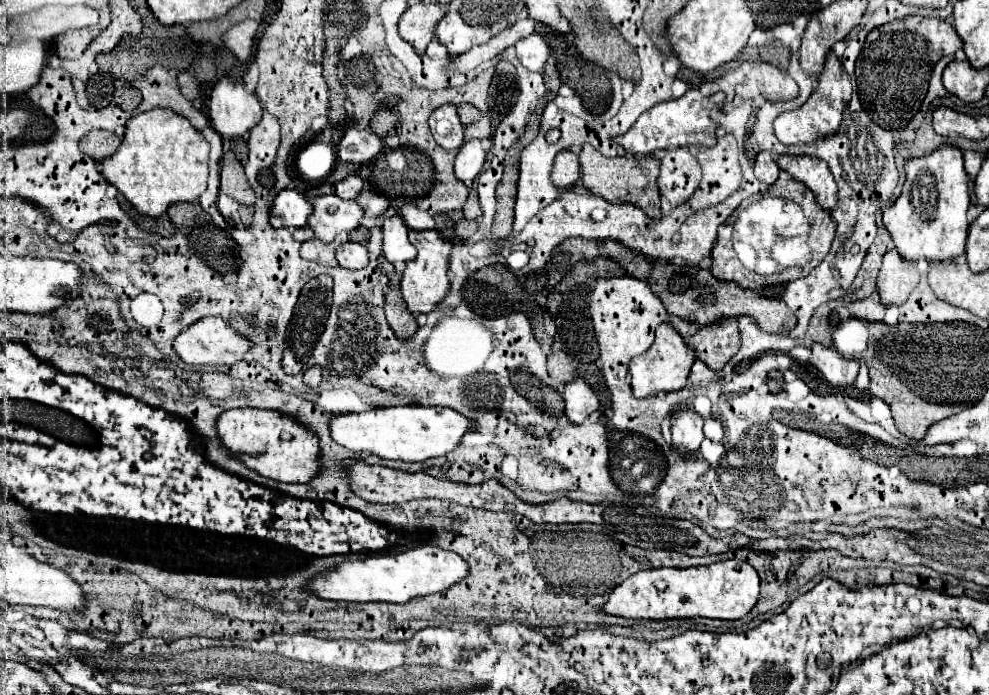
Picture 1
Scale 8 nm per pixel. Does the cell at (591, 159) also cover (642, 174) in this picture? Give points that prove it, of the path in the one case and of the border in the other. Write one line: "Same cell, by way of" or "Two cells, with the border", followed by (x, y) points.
Same cell, by way of (614, 170)

